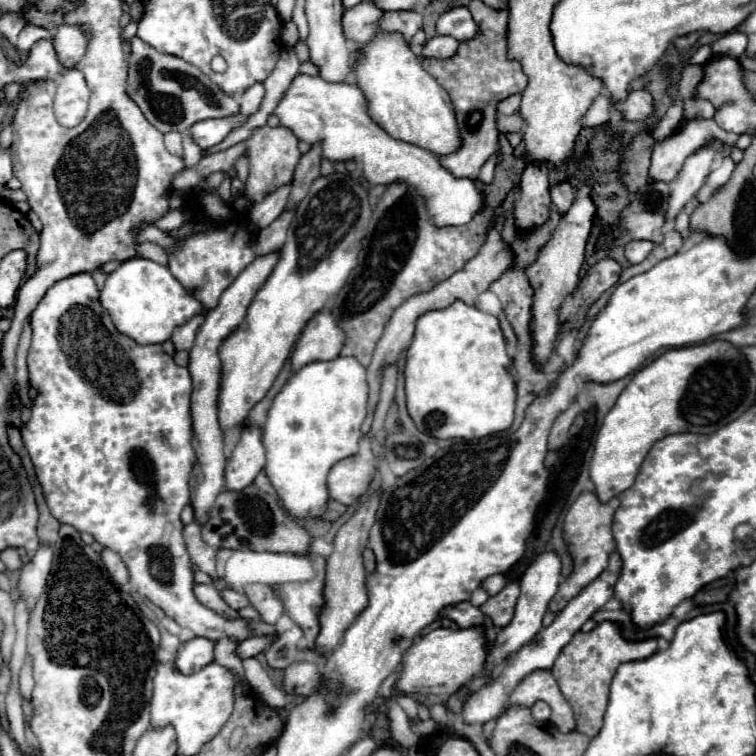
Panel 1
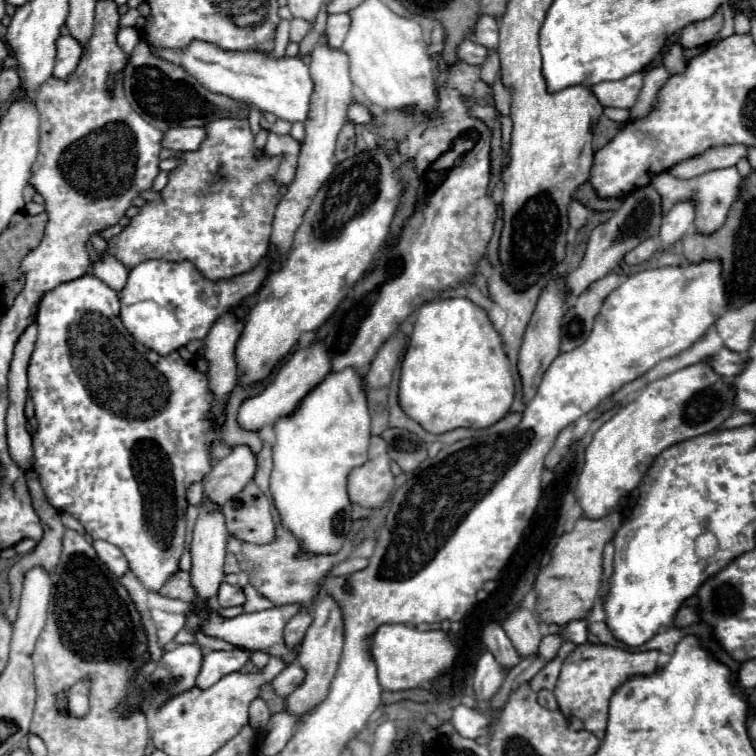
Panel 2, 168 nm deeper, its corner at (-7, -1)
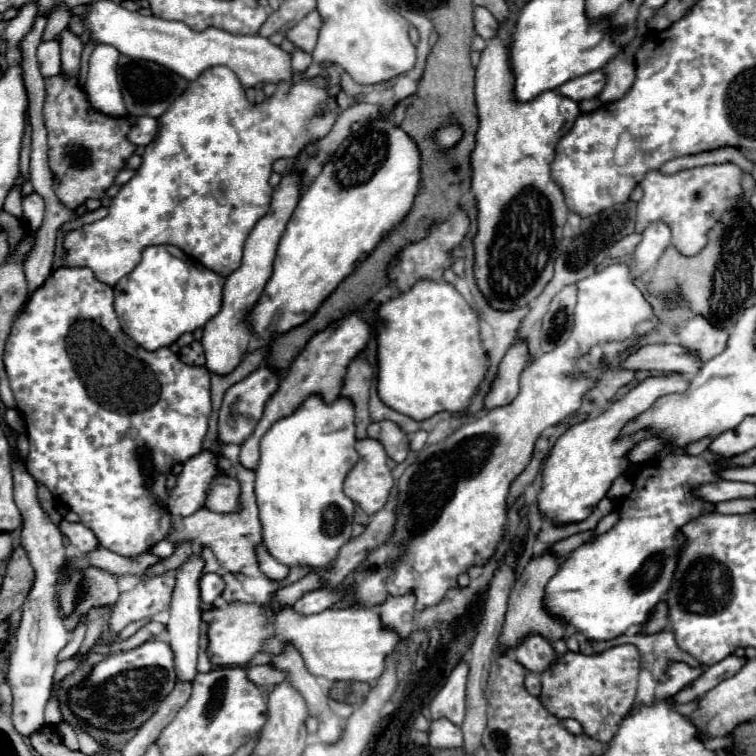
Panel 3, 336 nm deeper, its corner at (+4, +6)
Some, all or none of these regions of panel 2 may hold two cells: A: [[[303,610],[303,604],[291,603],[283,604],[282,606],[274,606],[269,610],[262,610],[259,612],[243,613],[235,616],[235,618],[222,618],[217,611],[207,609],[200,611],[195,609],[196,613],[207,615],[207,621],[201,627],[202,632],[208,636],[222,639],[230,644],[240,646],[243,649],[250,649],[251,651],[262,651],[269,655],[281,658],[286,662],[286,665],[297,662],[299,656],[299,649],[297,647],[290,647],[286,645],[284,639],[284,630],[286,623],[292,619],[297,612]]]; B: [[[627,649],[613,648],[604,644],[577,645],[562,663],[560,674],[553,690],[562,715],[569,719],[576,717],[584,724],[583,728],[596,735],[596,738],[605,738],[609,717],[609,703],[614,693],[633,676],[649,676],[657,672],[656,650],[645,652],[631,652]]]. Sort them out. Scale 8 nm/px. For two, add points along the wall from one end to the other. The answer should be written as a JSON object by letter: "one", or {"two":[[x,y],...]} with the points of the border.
{"A":"one","B":"one"}

